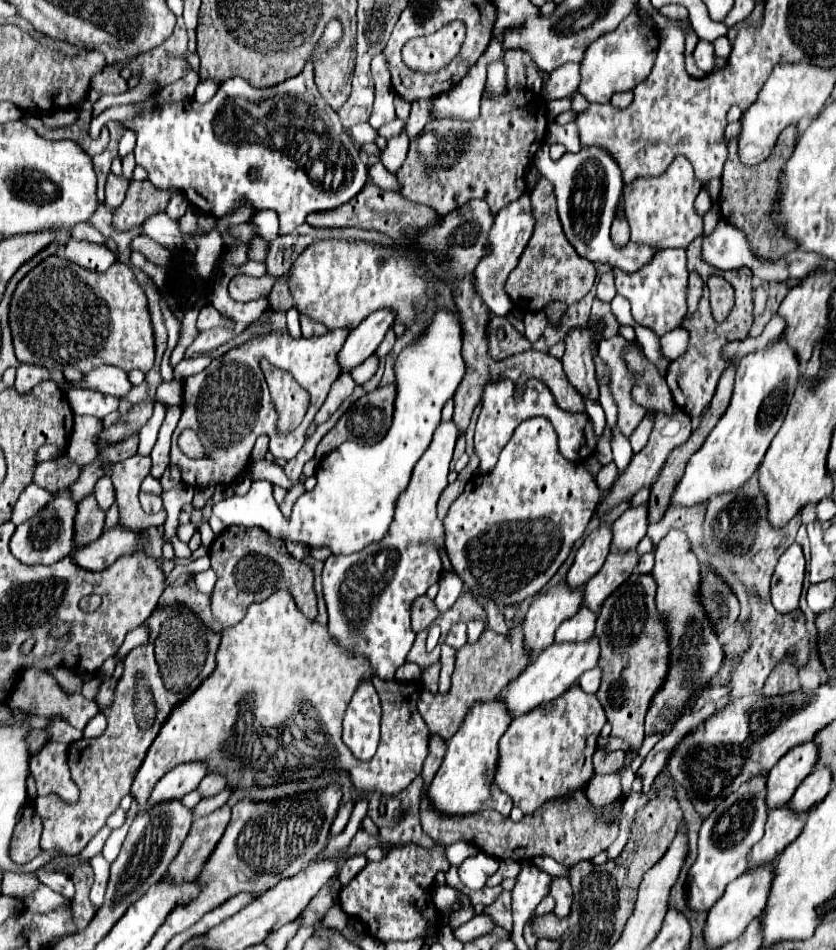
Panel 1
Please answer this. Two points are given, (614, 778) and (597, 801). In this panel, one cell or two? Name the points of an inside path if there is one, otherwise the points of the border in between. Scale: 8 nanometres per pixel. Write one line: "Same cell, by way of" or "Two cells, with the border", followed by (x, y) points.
Same cell, by way of (607, 791)

